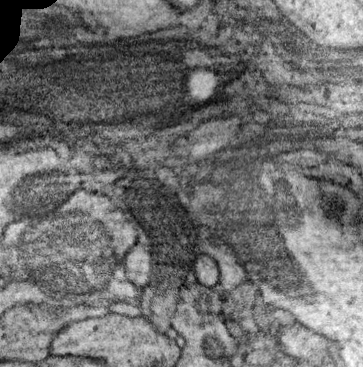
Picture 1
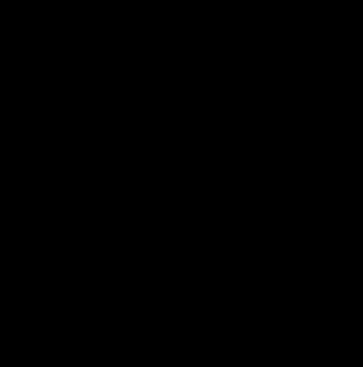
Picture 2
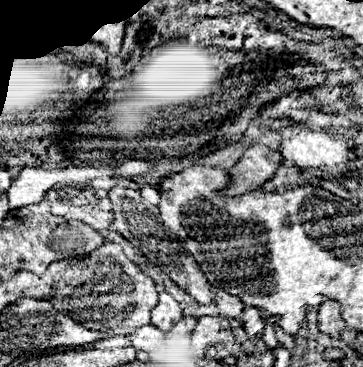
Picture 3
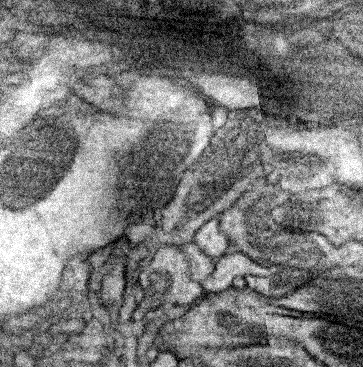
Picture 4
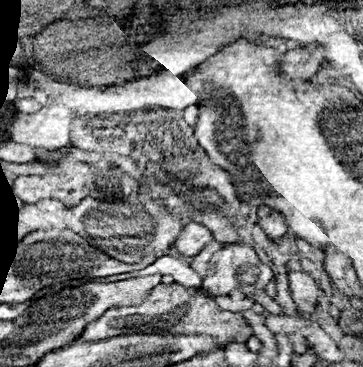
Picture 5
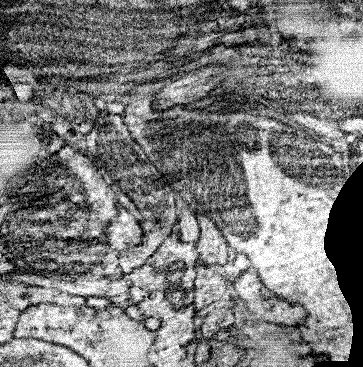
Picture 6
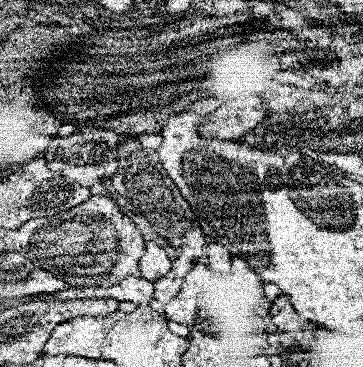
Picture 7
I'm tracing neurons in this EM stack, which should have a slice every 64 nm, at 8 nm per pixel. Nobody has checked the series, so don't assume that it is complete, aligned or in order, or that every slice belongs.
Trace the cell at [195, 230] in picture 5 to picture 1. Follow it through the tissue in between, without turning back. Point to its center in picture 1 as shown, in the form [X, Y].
[137, 266]

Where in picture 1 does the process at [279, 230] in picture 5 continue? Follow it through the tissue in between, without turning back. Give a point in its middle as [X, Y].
[205, 269]

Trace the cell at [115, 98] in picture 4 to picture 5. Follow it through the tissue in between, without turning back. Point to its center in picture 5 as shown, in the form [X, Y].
[301, 64]

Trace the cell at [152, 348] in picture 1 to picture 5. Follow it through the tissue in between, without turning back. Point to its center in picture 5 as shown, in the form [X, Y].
[172, 308]

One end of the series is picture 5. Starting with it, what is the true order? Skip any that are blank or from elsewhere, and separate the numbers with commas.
5, 4, 3, 7, 6, 1

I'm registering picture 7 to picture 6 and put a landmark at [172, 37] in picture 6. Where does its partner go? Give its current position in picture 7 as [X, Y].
[195, 68]

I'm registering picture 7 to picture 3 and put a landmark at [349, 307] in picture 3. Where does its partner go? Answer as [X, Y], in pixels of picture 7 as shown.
[303, 295]

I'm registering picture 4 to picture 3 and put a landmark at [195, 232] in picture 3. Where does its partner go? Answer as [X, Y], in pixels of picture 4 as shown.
[175, 159]

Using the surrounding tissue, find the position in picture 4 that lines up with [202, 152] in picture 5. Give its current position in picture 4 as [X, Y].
[204, 153]

